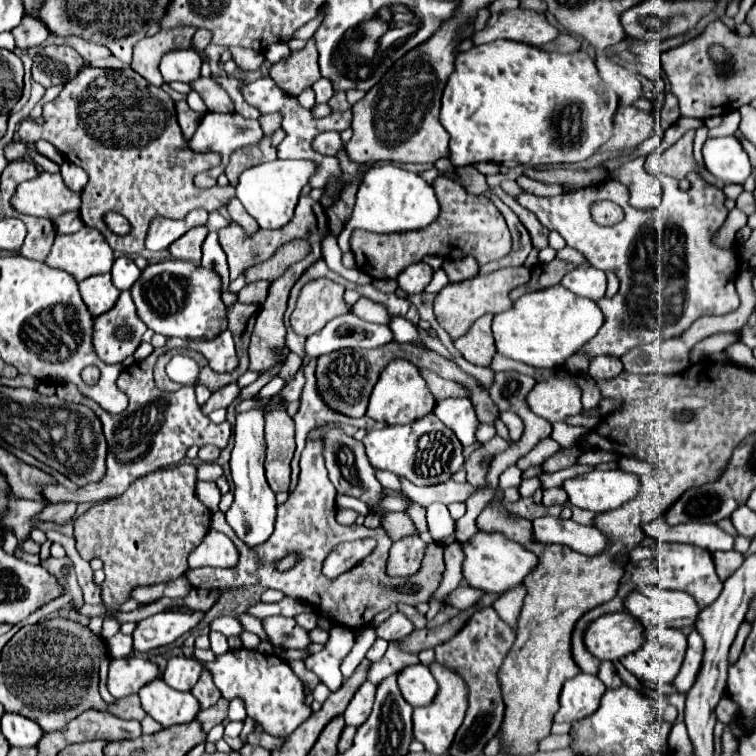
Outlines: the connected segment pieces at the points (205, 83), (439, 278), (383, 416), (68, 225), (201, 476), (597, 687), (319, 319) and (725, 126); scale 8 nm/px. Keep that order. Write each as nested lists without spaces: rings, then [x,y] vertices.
[[[201,77],[191,82],[190,86],[200,94],[209,111],[229,113],[234,110],[233,102],[226,91],[210,77]]]
[[[438,270],[434,276],[432,276],[432,280],[430,280],[430,286],[426,286],[426,292],[440,292],[440,288],[446,284],[446,280],[448,280],[448,276],[446,276],[446,272],[444,270]]]
[[[392,360],[384,368],[384,372],[380,374],[380,380],[376,382],[376,386],[372,390],[366,416],[370,416],[376,422],[386,422],[388,426],[410,424],[418,418],[430,414],[434,410],[434,406],[436,406],[436,400],[434,400],[432,392],[428,390],[424,378],[420,376],[418,368],[408,360]]]
[[[68,212],[68,214],[62,214],[54,220],[56,224],[56,230],[58,234],[74,234],[78,232],[84,224],[82,224],[82,218],[78,216],[78,212]]]
[[[216,462],[201,463],[197,469],[197,479],[201,481],[216,481],[223,476],[223,468]]]
[[[578,674],[564,682],[560,692],[560,710],[554,722],[574,722],[594,714],[600,706],[600,698],[606,686],[594,674]]]
[[[316,278],[302,286],[290,326],[296,334],[308,338],[322,330],[330,318],[342,314],[350,314],[350,306],[344,302],[344,286],[328,278]]]
[[[730,112],[722,118],[722,124],[718,128],[714,128],[714,136],[726,136],[726,134],[734,134],[738,130],[740,124],[740,112]]]

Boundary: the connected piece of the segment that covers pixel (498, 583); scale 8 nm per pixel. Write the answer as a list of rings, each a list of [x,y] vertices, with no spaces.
[[[478,530],[468,542],[462,544],[464,560],[462,560],[462,576],[464,582],[482,592],[506,592],[520,586],[526,574],[536,566],[538,558],[520,546],[514,540],[508,540],[500,532],[484,532]]]

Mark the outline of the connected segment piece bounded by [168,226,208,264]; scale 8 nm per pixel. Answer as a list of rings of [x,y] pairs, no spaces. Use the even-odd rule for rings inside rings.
[[[196,226],[196,228],[188,230],[182,238],[178,238],[168,250],[178,260],[188,260],[192,264],[200,264],[202,242],[204,242],[206,234],[208,234],[206,226]]]

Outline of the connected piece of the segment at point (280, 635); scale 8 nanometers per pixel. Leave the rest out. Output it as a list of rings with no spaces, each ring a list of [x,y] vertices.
[[[270,616],[270,618],[262,620],[262,626],[264,626],[270,642],[276,646],[294,648],[294,650],[308,650],[308,646],[312,644],[308,630],[300,628],[294,618]]]

